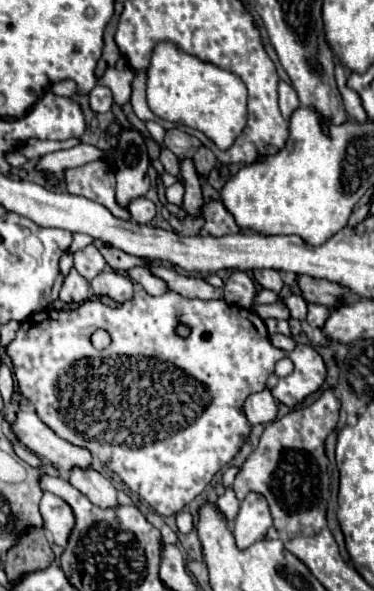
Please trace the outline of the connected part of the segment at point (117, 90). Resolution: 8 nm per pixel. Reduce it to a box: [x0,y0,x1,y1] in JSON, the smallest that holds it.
[99,69,133,105]

